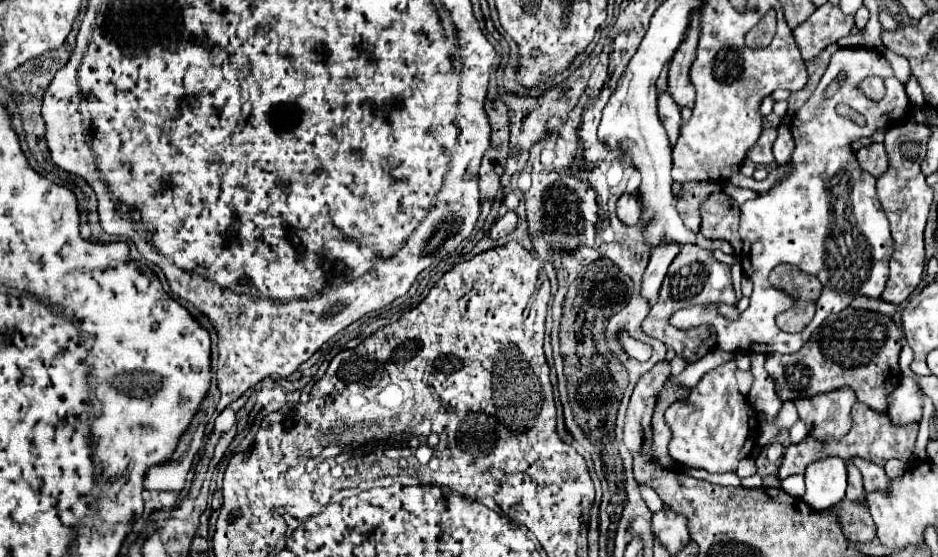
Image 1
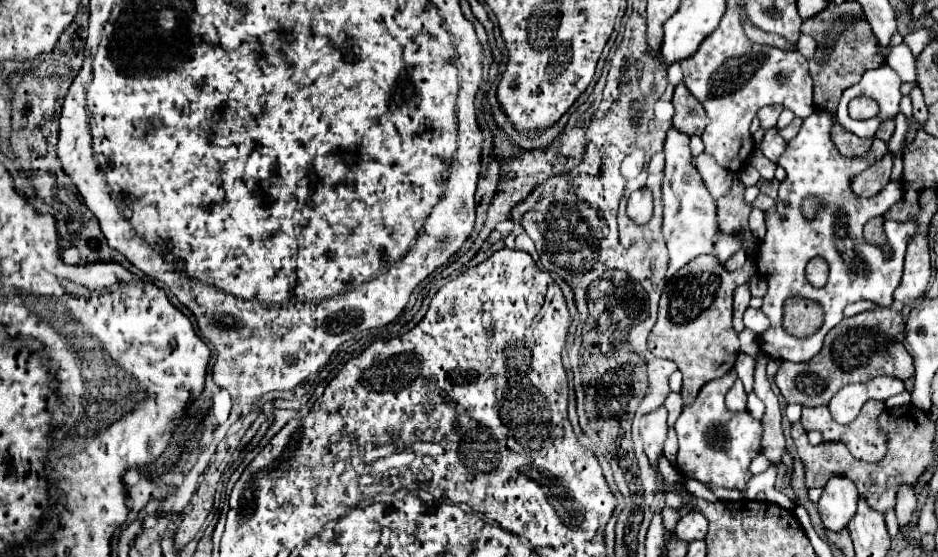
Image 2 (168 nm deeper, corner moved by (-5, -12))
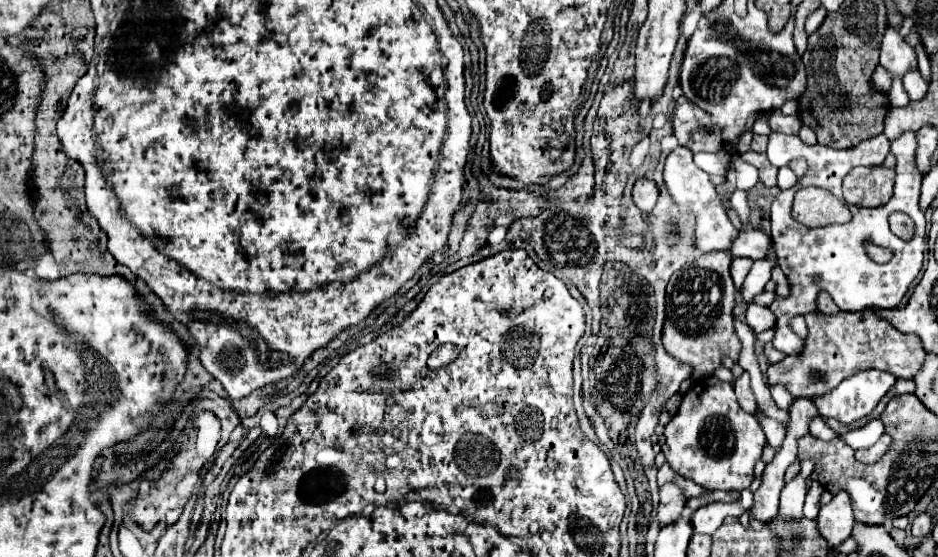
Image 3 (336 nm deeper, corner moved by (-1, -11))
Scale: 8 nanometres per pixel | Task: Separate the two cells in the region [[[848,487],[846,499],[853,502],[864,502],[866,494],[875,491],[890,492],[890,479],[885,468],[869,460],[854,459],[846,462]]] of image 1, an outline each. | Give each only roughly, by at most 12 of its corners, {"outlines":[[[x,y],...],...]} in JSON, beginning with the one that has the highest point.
{"outlines":[[[869,460],[852,462],[862,475],[866,494],[890,492],[884,467]],[[846,462],[846,499],[864,502],[866,491],[859,469]]]}

